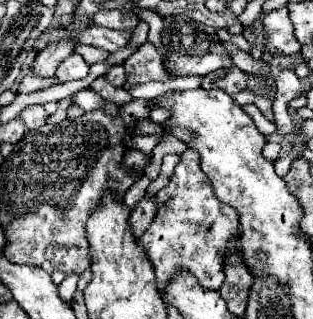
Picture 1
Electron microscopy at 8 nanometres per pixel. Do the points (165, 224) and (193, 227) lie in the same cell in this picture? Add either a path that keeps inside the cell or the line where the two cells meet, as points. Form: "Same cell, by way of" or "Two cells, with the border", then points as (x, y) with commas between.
Same cell, by way of (178, 228)

